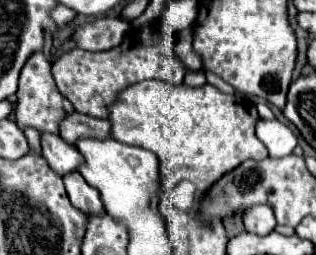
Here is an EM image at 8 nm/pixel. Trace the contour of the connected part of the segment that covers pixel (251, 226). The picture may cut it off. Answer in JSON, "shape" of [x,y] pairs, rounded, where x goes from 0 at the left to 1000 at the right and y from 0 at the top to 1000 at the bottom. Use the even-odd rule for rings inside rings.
{"shape":[[[848,800],[829,808],[804,808],[772,839],[772,886],[785,910],[816,918],[816,925],[842,925],[854,910],[867,910],[873,894],[873,863],[861,839],[861,816]]]}

